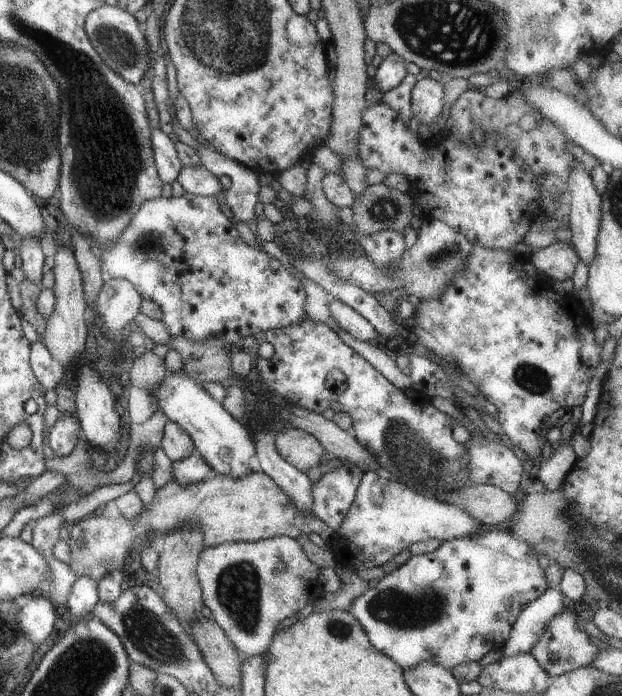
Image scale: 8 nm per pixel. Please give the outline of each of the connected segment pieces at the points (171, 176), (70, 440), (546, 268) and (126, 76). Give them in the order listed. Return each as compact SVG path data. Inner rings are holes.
M161 129L151 130L150 142L153 162L162 184L172 184L181 170L174 143Z
M62 414L50 426L46 444L55 456L65 456L75 448L80 436L82 436L81 426L75 416Z
M555 241L547 247L535 249L528 258L537 271L543 272L551 280L567 280L575 272L579 260L574 248L563 241Z
M103 4L87 13L84 20L84 31L101 60L119 78L138 86L141 76L147 71L151 54L149 54L145 35L139 30L139 23L133 15L117 7Z

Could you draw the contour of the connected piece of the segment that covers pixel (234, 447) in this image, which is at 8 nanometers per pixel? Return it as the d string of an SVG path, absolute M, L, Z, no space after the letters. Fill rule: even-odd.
M171 373L163 377L148 396L155 400L157 409L167 416L168 421L176 422L187 432L195 450L217 474L243 478L257 468L253 459L255 446L252 434L237 419L233 419L219 401L211 398L198 382L185 374Z

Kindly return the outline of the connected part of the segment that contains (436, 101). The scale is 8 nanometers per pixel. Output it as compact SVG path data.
M426 75L417 80L410 92L410 107L420 126L431 124L443 110L444 83L441 79Z

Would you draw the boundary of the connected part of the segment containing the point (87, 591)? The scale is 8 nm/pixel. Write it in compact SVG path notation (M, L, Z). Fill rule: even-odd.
M87 576L76 577L66 598L64 618L68 622L75 622L89 617L89 610L97 602L97 582Z

